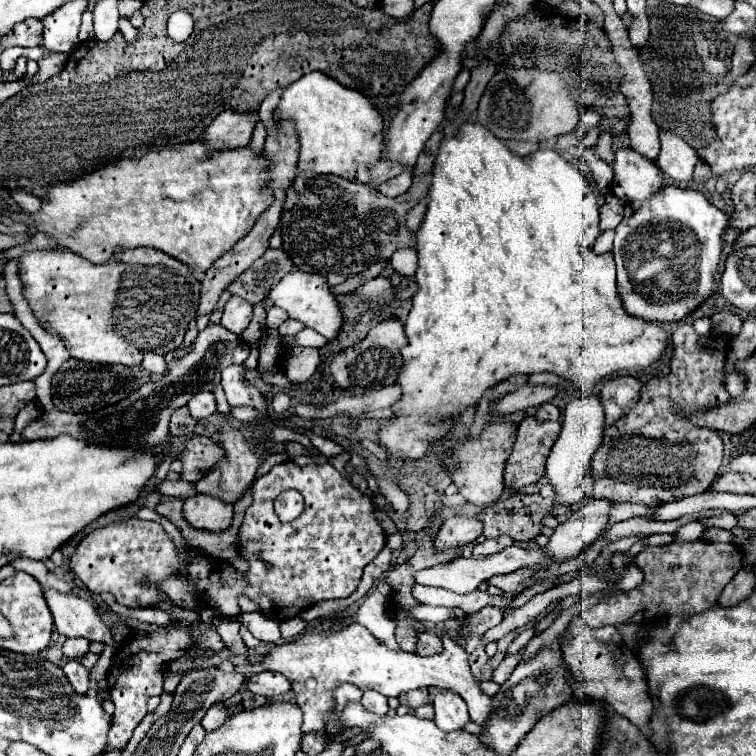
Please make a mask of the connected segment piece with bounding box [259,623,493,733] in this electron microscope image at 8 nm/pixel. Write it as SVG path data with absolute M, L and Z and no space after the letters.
M353 623L331 633L307 633L291 643L277 645L263 655L259 663L265 667L265 671L283 673L291 681L295 703L303 709L303 733L325 729L323 713L331 713L331 709L335 709L333 691L341 683L357 685L361 691L373 689L385 697L399 697L401 693L421 687L453 691L465 699L471 721L483 727L483 721L487 721L487 713L491 711L493 697L481 691L479 681L469 669L465 649L457 645L445 630L442 640L445 645L443 653L421 657L407 651L391 651L381 645L363 625Z

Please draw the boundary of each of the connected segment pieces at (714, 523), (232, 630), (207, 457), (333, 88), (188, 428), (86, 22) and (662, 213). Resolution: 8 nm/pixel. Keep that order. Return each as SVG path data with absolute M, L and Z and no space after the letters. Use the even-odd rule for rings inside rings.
M723 511L719 517L715 517L715 519L707 519L707 521L703 521L703 525L707 525L707 527L721 527L721 529L735 529L735 527L739 527L737 525L737 517L733 515L733 513L729 513L729 511Z
M215 617L215 619L211 621L211 625L213 625L215 631L221 635L225 647L227 647L233 655L245 651L245 645L243 645L243 641L241 641L241 637L239 637L239 625L241 625L241 623L239 623L237 619Z
M207 437L189 439L183 455L183 481L199 481L223 459L223 449Z
M311 71L285 87L279 103L279 117L293 119L297 123L301 143L297 173L333 173L355 181L359 165L373 167L383 157L383 115L361 91L345 87L325 73Z
M183 407L183 409L177 409L173 415L171 415L171 425L169 425L169 431L179 437L179 435L191 435L193 429L197 425L197 419L193 419L189 415L189 409Z
M90 10L83 13L83 21L81 21L81 31L79 31L79 39L85 41L89 37L94 38L93 32L93 14Z
M675 185L663 187L653 199L625 205L625 217L615 229L615 263L617 285L623 293L625 309L647 321L681 321L699 309L717 289L719 263L723 253L723 233L731 227L731 217L711 205L703 193L693 189L679 189Z

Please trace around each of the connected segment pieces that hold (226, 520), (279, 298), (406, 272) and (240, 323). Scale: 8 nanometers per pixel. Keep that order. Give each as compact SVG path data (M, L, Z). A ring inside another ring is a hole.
M197 495L197 497L185 499L183 517L195 529L221 533L231 527L233 505L223 503L209 495Z
M295 271L289 273L287 277L281 279L279 285L275 285L269 293L269 301L267 301L267 309L271 305L277 305L281 309L285 309L289 313L291 319L301 321L305 327L315 329L317 333L321 333L323 337L337 339L341 327L343 327L343 313L341 307L337 303L337 297L331 293L331 287L327 285L325 277L319 277L317 273L303 273L303 271Z
M397 249L391 257L391 267L401 277L413 277L417 271L417 251L415 249Z
M233 295L225 305L221 325L225 329L231 329L231 333L235 333L243 341L243 331L247 329L251 319L253 319L253 305L243 297Z

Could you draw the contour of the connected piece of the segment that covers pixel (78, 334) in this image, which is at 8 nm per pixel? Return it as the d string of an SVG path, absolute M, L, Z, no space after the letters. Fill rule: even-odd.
M65 249L31 251L21 255L19 269L23 295L29 301L31 311L49 333L59 335L65 341L73 359L137 367L141 365L145 351L167 355L181 347L189 321L195 321L197 317L201 279L195 277L187 265L157 249L129 249L117 253L103 265L93 265L85 257Z

